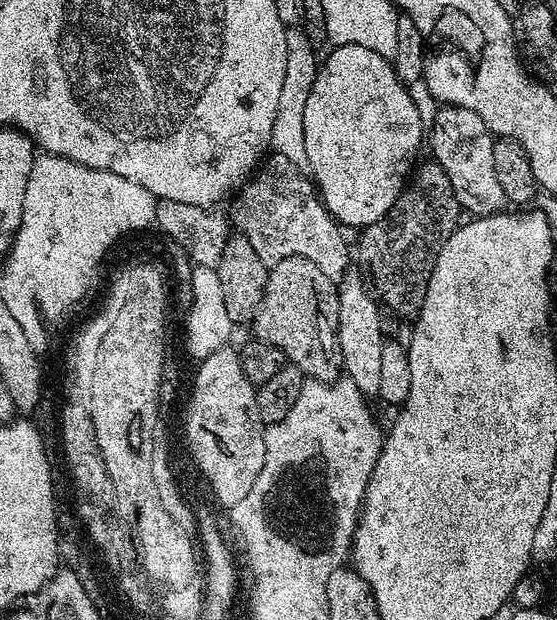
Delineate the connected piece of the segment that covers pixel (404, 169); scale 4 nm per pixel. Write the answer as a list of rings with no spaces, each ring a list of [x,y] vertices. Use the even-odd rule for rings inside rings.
[[[333,45],[330,50],[330,53],[323,57],[320,62],[314,82],[311,85],[310,95],[307,97],[307,103],[303,109],[306,166],[321,202],[325,205],[326,211],[333,217],[333,220],[345,227],[348,227],[348,225],[364,227],[383,219],[383,215],[387,215],[387,211],[391,211],[395,199],[405,188],[411,174],[414,172],[415,162],[418,160],[418,158],[416,159],[417,152],[420,151],[421,145],[423,149],[423,124],[420,121],[419,110],[415,107],[415,103],[411,101],[411,95],[408,94],[406,86],[393,70],[393,63],[390,58],[379,55],[379,51],[371,51],[371,47],[359,47],[358,45]]]

